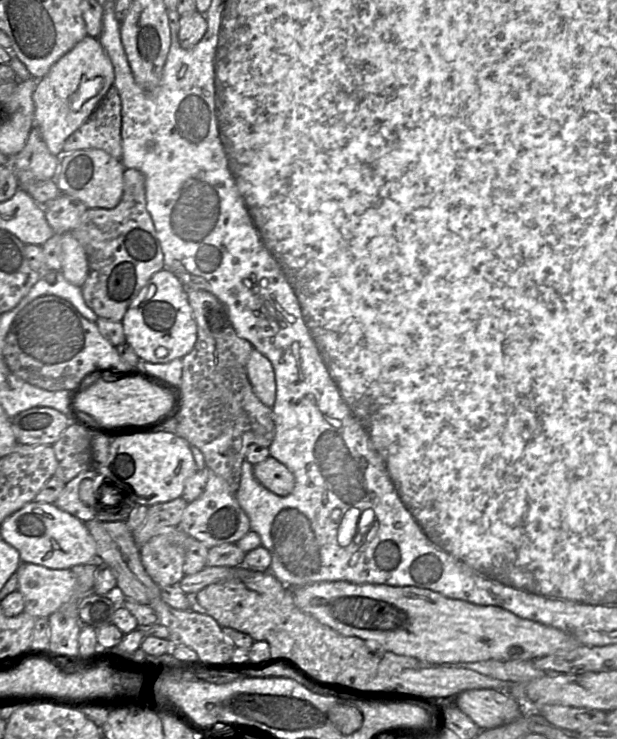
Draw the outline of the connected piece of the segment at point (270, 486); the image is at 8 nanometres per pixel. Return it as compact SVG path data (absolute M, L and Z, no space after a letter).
M272 456L253 465L253 473L262 486L278 496L285 497L291 494L294 489L293 473Z

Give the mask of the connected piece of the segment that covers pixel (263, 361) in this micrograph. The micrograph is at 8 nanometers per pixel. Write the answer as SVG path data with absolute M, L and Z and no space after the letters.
M256 349L247 362L247 376L255 395L266 406L272 408L276 399L276 382L273 366L268 358Z

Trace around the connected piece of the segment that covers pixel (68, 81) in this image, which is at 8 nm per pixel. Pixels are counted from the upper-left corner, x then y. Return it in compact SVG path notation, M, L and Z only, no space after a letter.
M89 35L62 56L49 72L38 80L33 93L35 105L34 125L39 128L42 139L51 154L57 157L63 155L63 146L66 139L90 117L113 85L113 82L114 69L111 60L99 40Z

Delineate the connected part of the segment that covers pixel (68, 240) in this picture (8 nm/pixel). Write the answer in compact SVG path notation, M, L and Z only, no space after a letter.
M70 232L61 234L60 273L69 283L80 288L88 276L85 250Z

